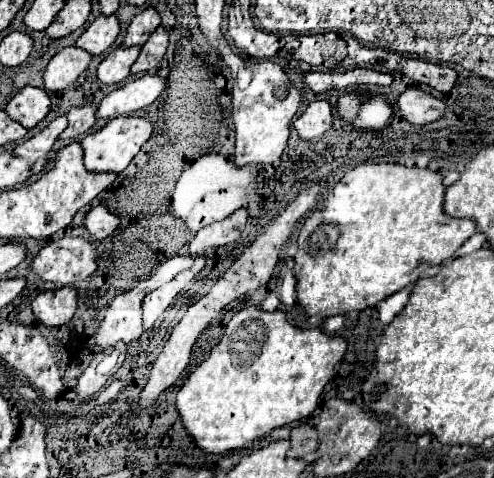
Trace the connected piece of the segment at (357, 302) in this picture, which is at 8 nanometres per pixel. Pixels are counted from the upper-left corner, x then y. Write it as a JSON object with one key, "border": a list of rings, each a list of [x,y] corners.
{"border":[[[359,163],[351,169],[335,185],[323,207],[307,217],[297,239],[299,251],[295,255],[293,271],[297,277],[297,303],[303,305],[303,311],[309,317],[331,317],[353,309],[361,311],[365,305],[373,307],[399,289],[415,283],[429,267],[437,267],[449,259],[473,233],[477,233],[477,229],[473,219],[445,215],[443,199],[443,175],[439,171],[431,171],[429,167],[419,169],[415,165],[405,167],[399,163]]]}

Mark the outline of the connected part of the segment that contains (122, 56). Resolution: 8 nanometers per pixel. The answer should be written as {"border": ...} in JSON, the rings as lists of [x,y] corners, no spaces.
{"border":[[[129,47],[129,49],[113,49],[99,65],[97,65],[97,79],[101,83],[113,85],[113,83],[121,83],[129,77],[129,67],[135,63],[137,55],[139,55],[141,47]]]}

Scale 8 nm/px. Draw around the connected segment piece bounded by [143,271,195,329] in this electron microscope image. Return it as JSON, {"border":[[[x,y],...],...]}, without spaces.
{"border":[[[187,271],[187,277],[183,273],[183,277],[179,279],[173,279],[171,283],[151,291],[145,299],[143,299],[143,329],[149,329],[153,327],[153,323],[159,319],[159,315],[173,303],[173,299],[189,285],[189,281],[193,281],[195,277],[195,271],[189,273]]]}

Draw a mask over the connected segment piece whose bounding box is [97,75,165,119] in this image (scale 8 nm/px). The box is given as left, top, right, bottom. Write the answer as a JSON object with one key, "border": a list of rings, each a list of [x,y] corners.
{"border":[[[143,75],[139,79],[123,83],[123,87],[111,91],[97,109],[97,119],[113,119],[119,115],[131,115],[151,105],[163,91],[165,81],[157,75]]]}

